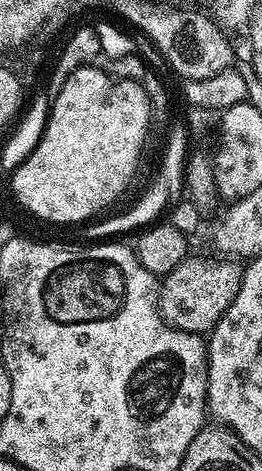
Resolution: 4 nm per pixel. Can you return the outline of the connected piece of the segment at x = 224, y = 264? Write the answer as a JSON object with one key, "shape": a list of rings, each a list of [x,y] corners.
{"shape":[[[187,257],[176,269],[161,276],[158,288],[158,310],[172,327],[182,331],[209,333],[222,320],[222,315],[232,305],[242,284],[241,262],[230,257],[220,259],[193,259]]]}

